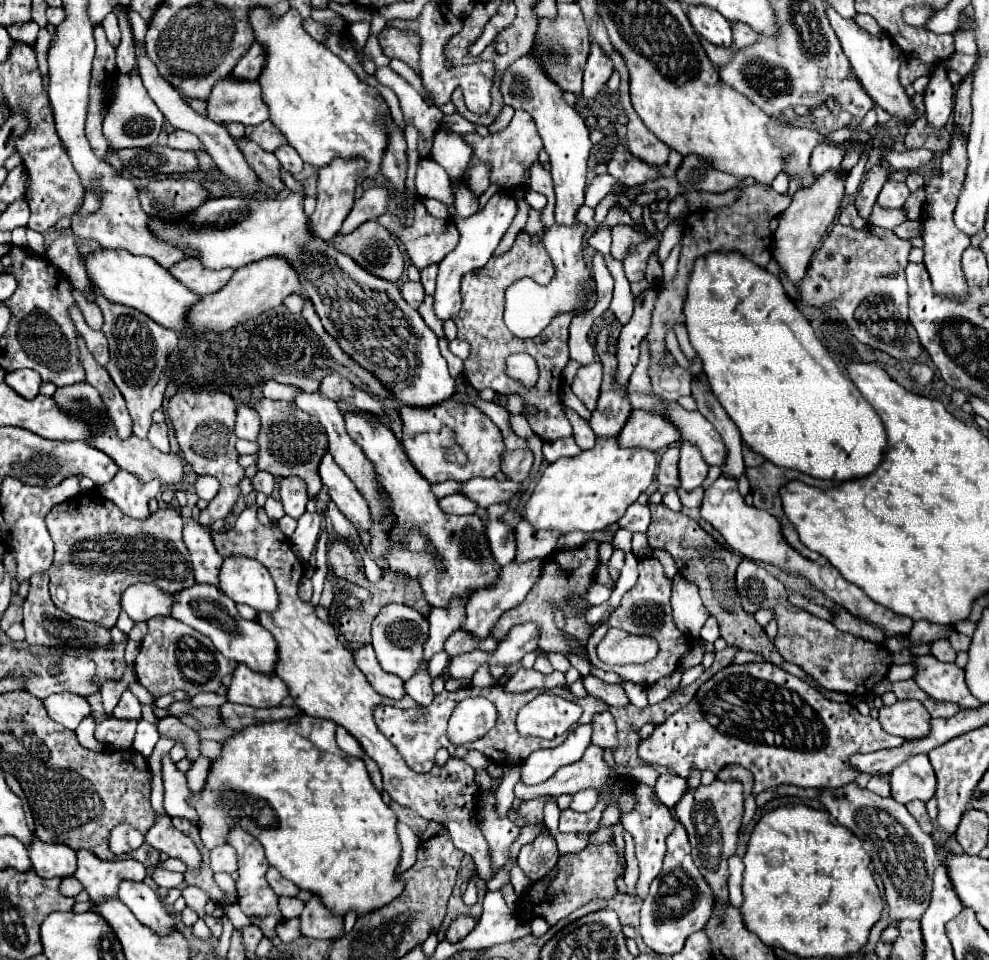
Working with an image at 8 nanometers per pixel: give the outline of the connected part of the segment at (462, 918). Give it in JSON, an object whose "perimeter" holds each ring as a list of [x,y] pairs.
{"perimeter":[[[469,912],[467,914],[459,914],[451,920],[447,932],[445,932],[445,940],[451,944],[459,944],[475,926],[477,926],[477,918],[473,918]]]}

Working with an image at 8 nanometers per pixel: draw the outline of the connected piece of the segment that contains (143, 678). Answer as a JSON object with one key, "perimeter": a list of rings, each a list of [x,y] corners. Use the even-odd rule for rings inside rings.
{"perimeter":[[[155,616],[149,622],[149,632],[141,642],[141,650],[135,658],[135,676],[141,686],[145,686],[155,698],[171,694],[173,690],[185,690],[187,696],[199,692],[217,692],[223,676],[235,670],[237,662],[227,660],[211,644],[207,636],[181,624],[167,616]]]}

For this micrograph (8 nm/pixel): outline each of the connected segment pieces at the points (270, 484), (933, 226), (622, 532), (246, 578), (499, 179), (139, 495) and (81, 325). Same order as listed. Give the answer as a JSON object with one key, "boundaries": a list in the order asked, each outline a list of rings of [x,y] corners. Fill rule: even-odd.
{"boundaries":[[[[259,470],[259,472],[253,476],[251,482],[253,482],[253,486],[255,486],[257,492],[265,492],[267,496],[271,496],[273,490],[275,490],[275,476],[271,476],[271,474],[265,472],[265,470]]],[[[957,124],[951,128],[951,148],[941,158],[941,176],[933,178],[927,190],[927,198],[921,212],[921,224],[923,224],[923,240],[925,240],[925,268],[931,276],[933,290],[941,296],[951,296],[957,300],[965,300],[969,294],[969,286],[965,284],[963,272],[961,272],[961,254],[969,246],[969,236],[959,232],[953,224],[953,208],[957,204],[957,196],[961,192],[961,184],[965,180],[965,168],[967,168],[967,152],[965,152],[965,134]]],[[[619,528],[619,530],[615,532],[615,536],[613,536],[611,546],[613,546],[613,548],[623,550],[625,554],[627,554],[627,552],[631,552],[631,532],[629,532],[629,530],[625,530],[625,528]]],[[[227,556],[219,568],[219,588],[231,600],[249,604],[257,612],[273,612],[279,604],[271,574],[253,558]]],[[[515,110],[515,116],[511,124],[495,134],[479,136],[477,132],[461,134],[461,138],[473,146],[473,158],[481,160],[489,166],[489,180],[491,184],[499,184],[503,192],[513,192],[527,188],[525,186],[525,174],[531,172],[535,164],[539,164],[539,150],[541,150],[541,138],[537,134],[537,128],[533,124],[533,118],[525,110]]],[[[121,472],[109,484],[97,486],[97,492],[109,500],[113,500],[127,516],[145,518],[149,516],[149,500],[157,496],[161,482],[155,478],[151,482],[141,482],[135,474]]],[[[77,304],[71,306],[69,314],[71,314],[71,318],[73,318],[73,322],[75,322],[77,330],[79,330],[79,334],[83,336],[87,350],[95,356],[95,360],[97,360],[101,366],[107,366],[107,362],[109,362],[109,348],[107,348],[107,338],[105,338],[105,334],[99,332],[99,330],[87,328],[87,322],[83,320],[83,314],[81,314],[81,310],[79,310]]]]}

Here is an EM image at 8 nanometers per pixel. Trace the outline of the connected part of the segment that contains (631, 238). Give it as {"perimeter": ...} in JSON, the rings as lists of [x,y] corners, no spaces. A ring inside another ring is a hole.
{"perimeter":[[[617,224],[611,232],[613,232],[611,254],[613,254],[615,260],[623,260],[627,256],[627,252],[629,252],[631,246],[643,244],[649,238],[645,232],[637,232],[631,226],[623,226],[623,224]]]}

